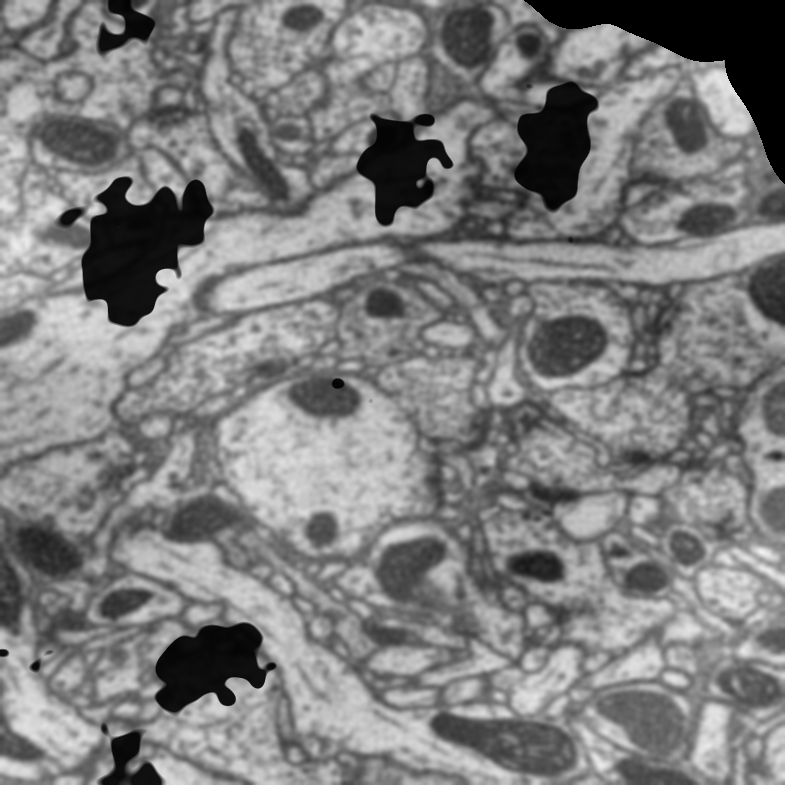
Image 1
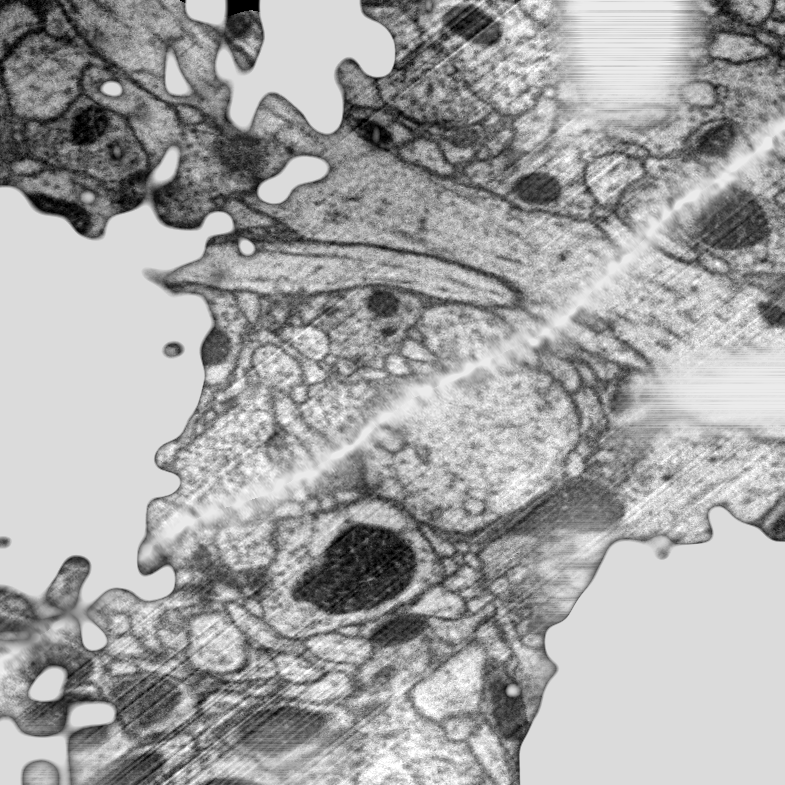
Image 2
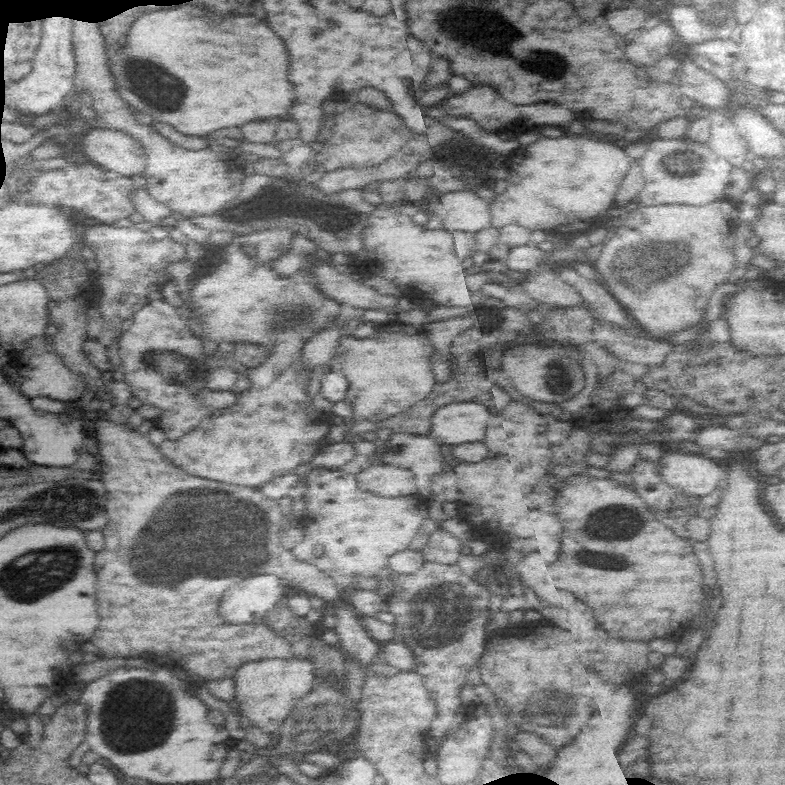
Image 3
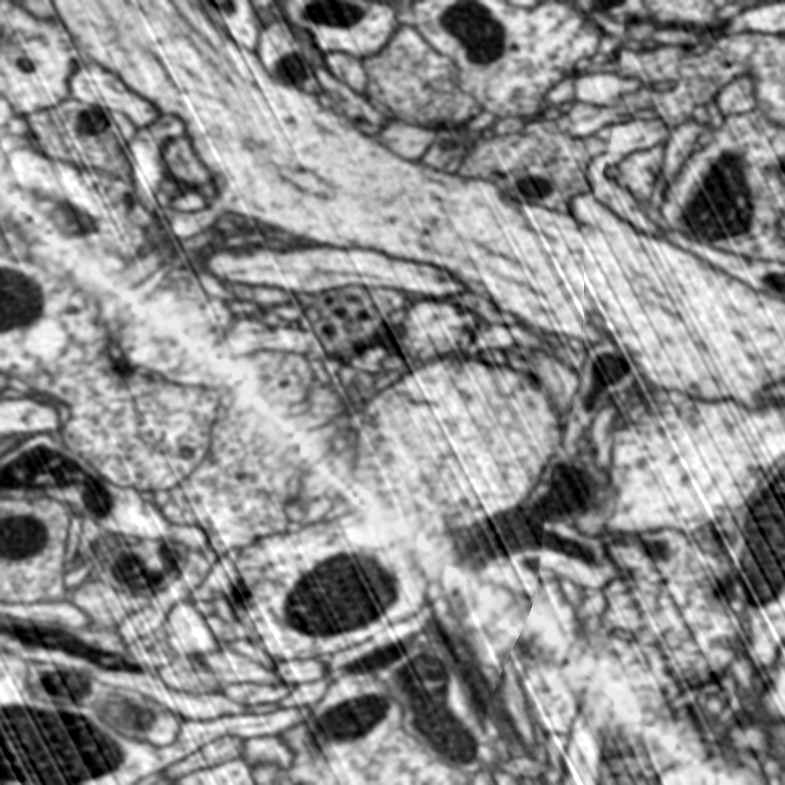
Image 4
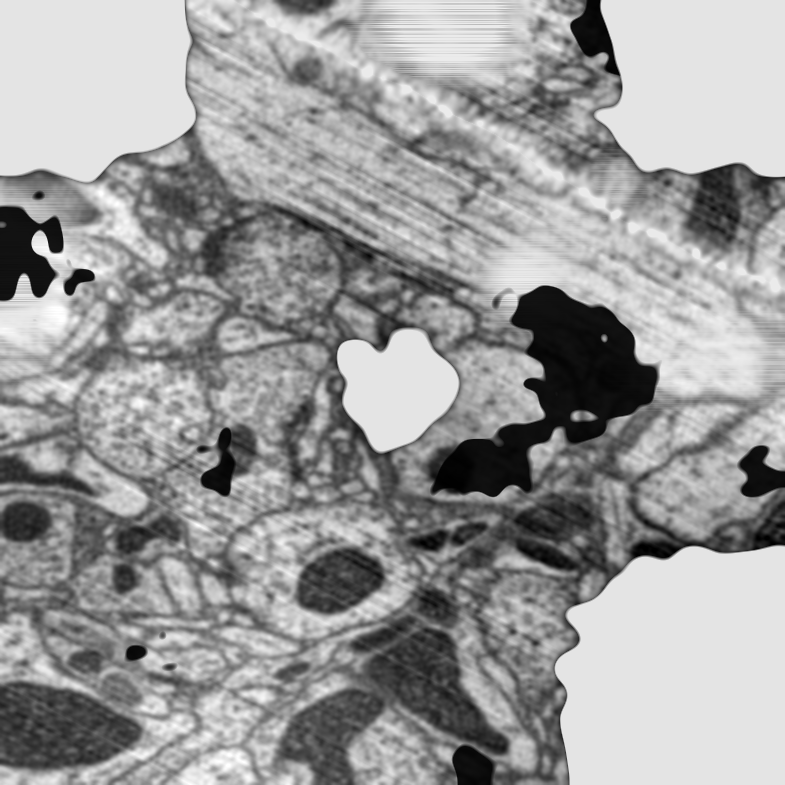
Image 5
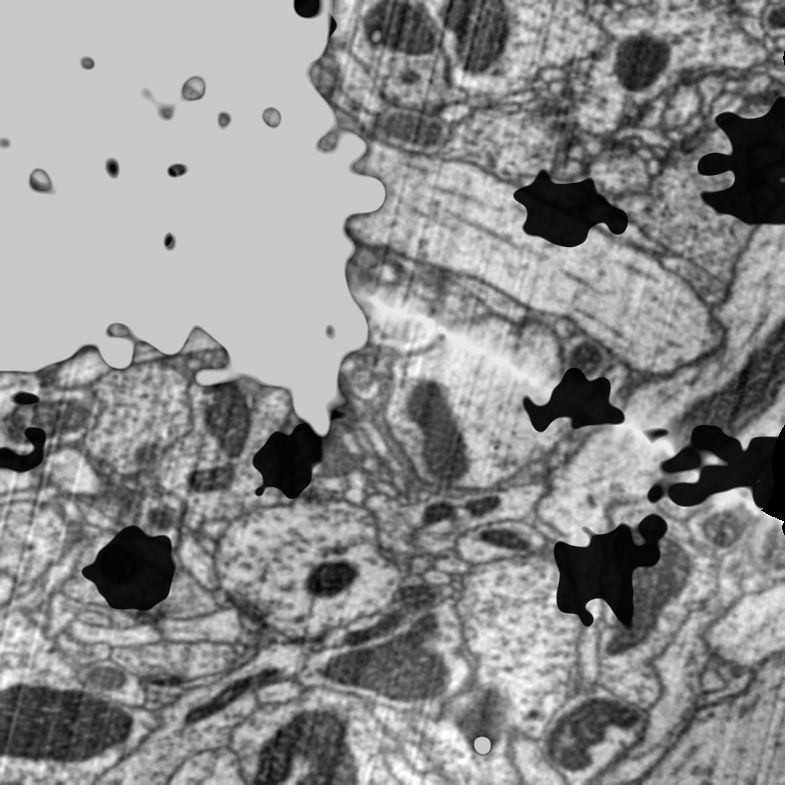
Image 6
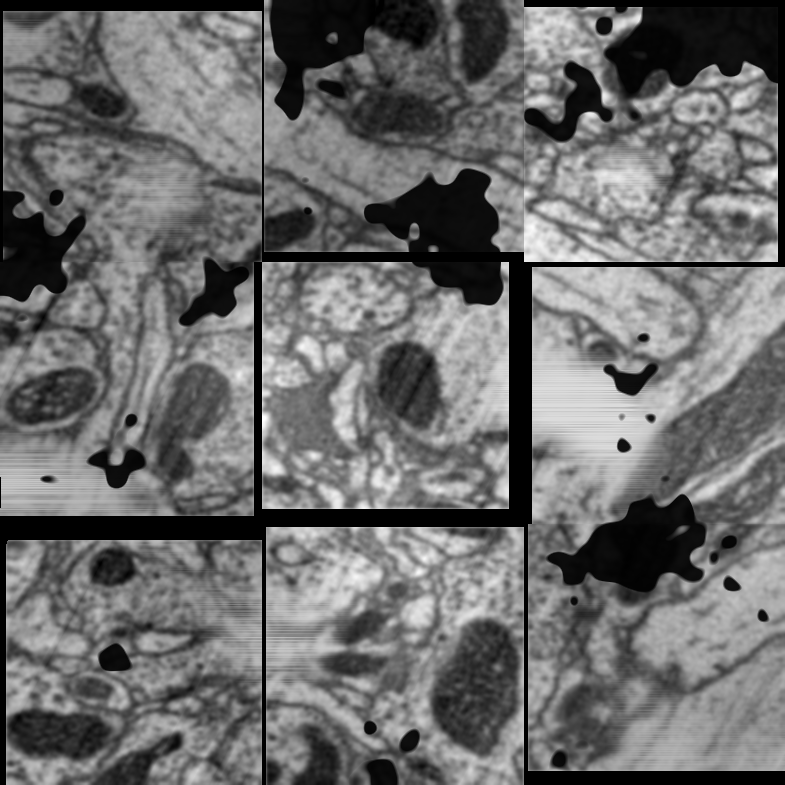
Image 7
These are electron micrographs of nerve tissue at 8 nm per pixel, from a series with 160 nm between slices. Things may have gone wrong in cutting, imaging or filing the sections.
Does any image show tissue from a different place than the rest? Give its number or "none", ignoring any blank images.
3

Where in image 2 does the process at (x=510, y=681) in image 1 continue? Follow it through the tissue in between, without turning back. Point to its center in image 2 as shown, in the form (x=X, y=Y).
(x=216, y=646)

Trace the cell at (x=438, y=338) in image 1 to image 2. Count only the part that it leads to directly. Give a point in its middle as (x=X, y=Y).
(x=310, y=340)

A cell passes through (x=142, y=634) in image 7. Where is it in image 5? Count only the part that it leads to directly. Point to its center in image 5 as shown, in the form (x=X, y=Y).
(x=257, y=643)

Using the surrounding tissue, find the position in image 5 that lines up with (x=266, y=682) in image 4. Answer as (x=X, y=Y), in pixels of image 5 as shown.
(x=273, y=667)

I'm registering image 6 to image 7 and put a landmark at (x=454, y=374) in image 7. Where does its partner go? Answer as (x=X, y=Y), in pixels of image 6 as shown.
(x=477, y=392)

